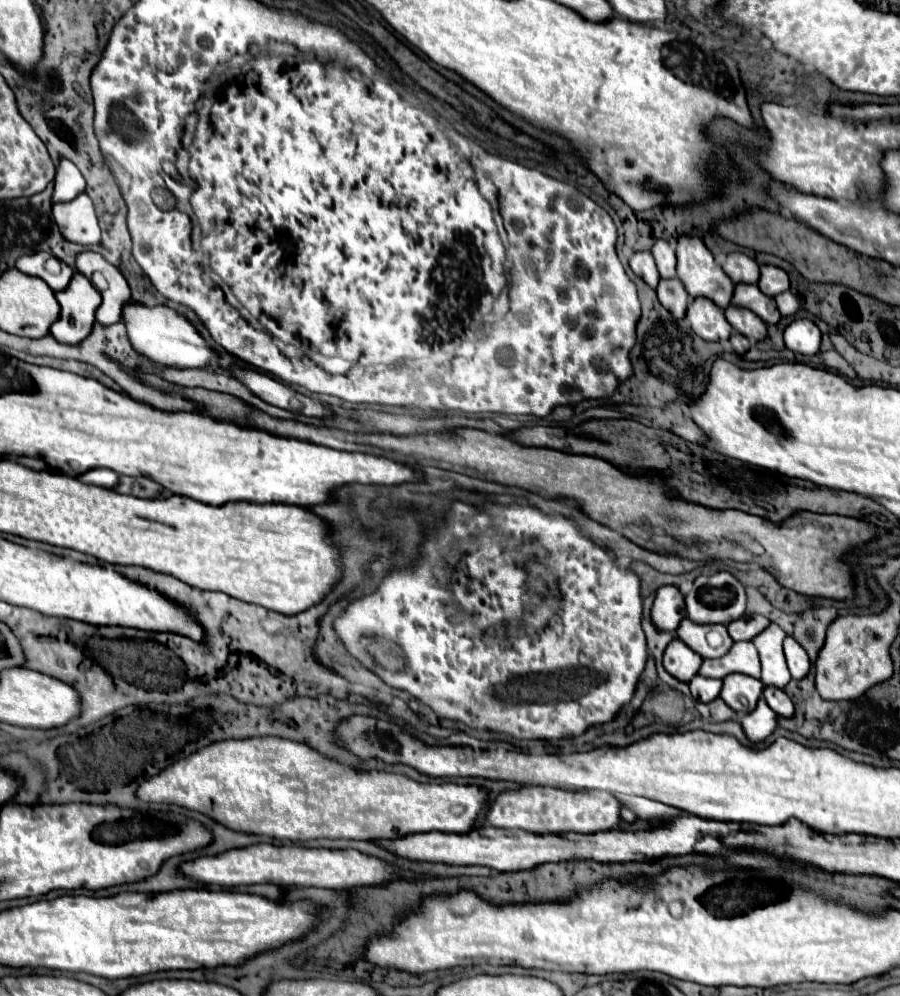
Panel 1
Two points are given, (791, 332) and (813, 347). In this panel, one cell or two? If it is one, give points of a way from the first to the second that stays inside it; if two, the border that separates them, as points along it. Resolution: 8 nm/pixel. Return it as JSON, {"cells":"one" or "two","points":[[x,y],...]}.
{"cells":"one","points":[[802,336]]}

